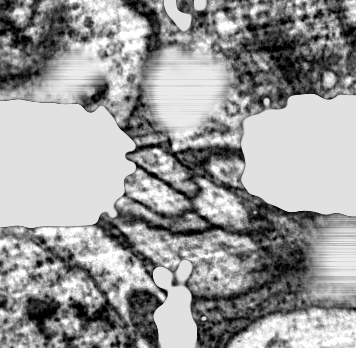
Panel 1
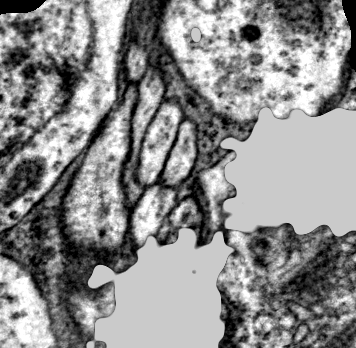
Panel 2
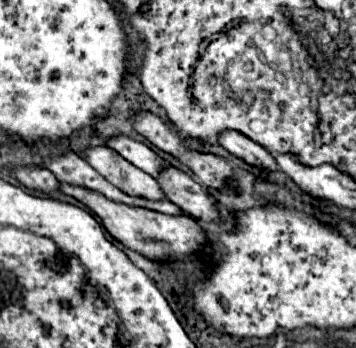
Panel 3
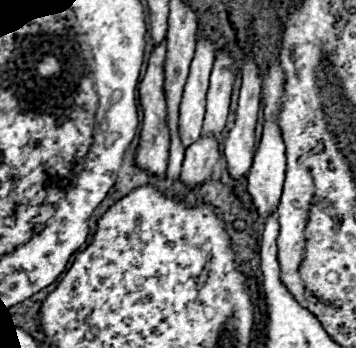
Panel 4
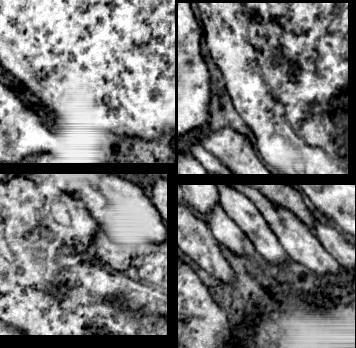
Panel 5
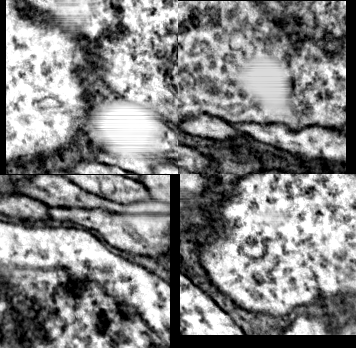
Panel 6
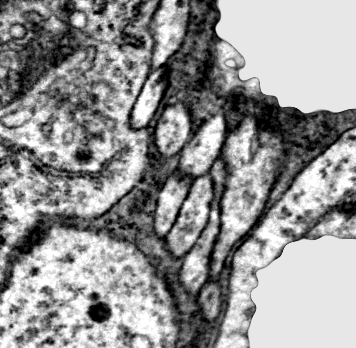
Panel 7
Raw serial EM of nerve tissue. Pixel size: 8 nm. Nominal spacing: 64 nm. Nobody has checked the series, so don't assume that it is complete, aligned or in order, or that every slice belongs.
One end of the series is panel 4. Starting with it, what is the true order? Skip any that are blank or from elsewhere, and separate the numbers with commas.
4, 5, 6, 3, 7, 2, 1

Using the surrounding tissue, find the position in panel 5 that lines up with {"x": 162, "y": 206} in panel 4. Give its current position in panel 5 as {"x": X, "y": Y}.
{"x": 186, "y": 129}

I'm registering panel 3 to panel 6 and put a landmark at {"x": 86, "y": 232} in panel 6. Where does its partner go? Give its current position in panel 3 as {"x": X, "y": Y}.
{"x": 83, "y": 209}

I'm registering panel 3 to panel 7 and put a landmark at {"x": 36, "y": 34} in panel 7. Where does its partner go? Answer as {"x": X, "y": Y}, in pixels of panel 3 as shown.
{"x": 338, "y": 56}

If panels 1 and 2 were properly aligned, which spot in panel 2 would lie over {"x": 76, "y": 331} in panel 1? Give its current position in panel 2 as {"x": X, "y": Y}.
{"x": 2, "y": 102}

